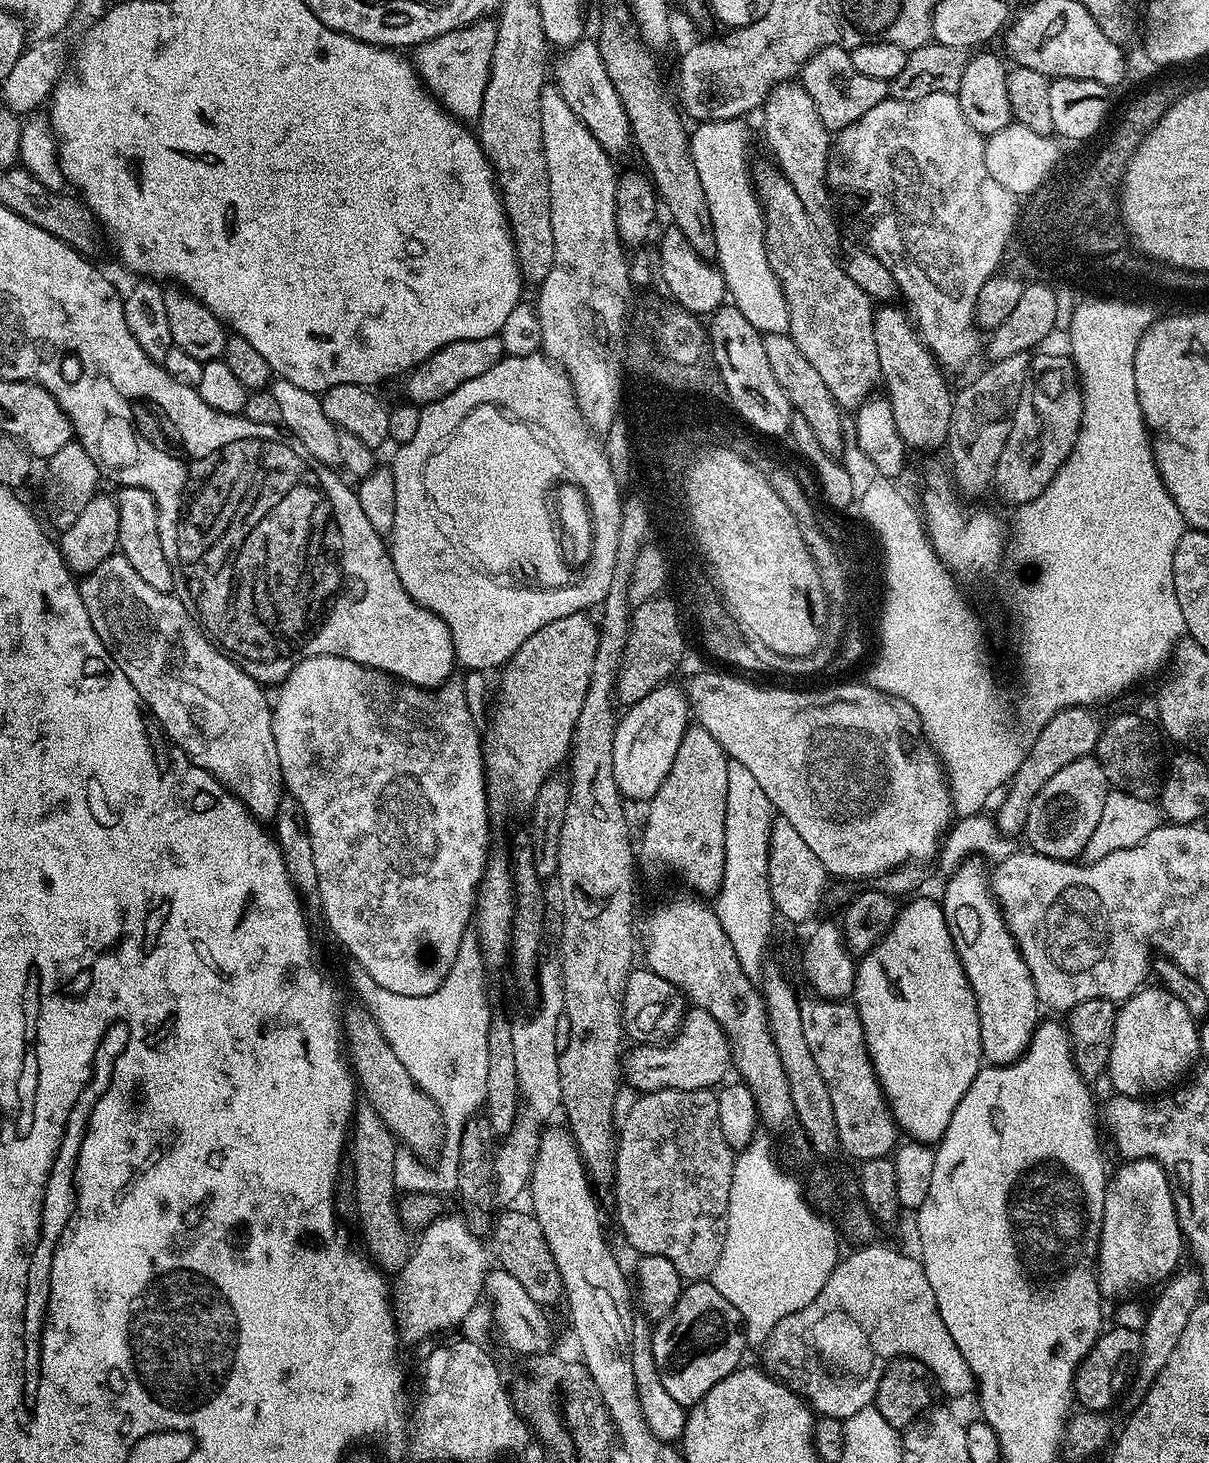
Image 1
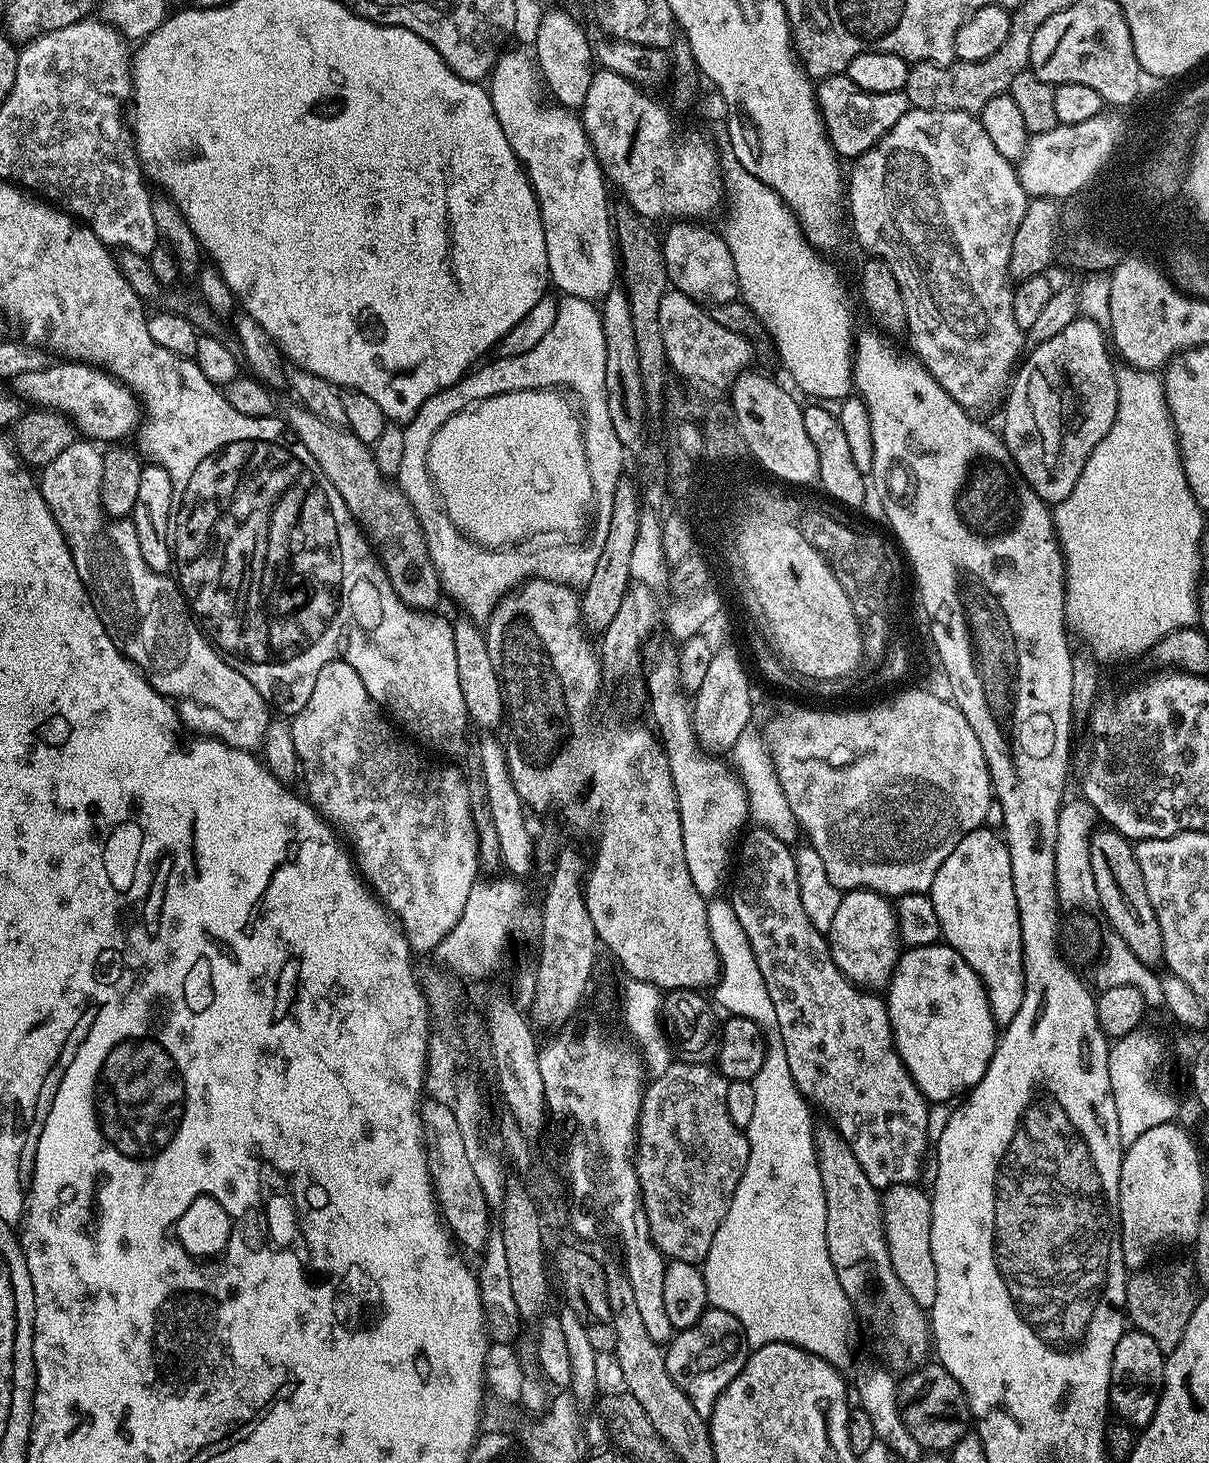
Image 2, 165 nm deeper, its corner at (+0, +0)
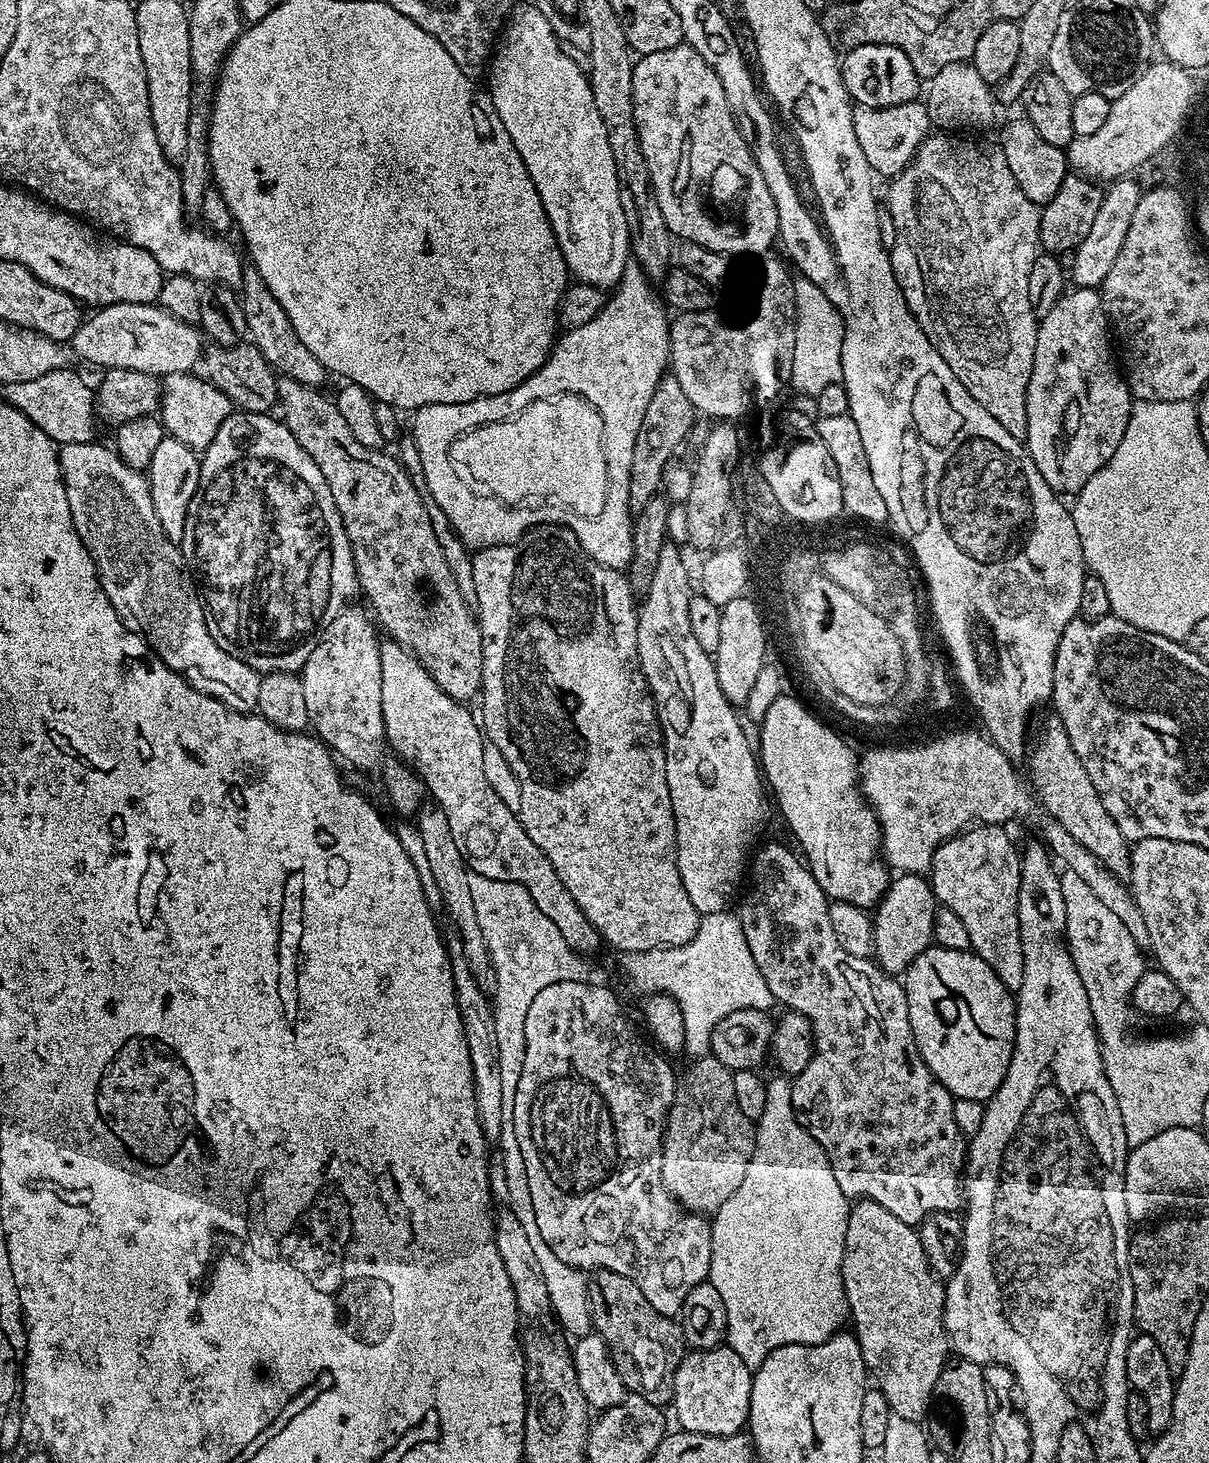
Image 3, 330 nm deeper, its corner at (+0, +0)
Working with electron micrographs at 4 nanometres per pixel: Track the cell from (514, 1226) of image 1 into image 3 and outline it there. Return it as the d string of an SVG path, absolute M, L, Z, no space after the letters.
M609 1268L591 1273L588 1301L593 1329L606 1342L610 1358L618 1370L618 1378L622 1378L625 1389L631 1395L646 1398L646 1402L661 1409L671 1405L674 1374L686 1355L679 1323L673 1317L658 1314L658 1310L646 1302L642 1290L638 1290L630 1278L614 1274Z

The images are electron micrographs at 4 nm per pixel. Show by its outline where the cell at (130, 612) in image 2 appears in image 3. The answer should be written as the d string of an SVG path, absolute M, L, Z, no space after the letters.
M100 443L63 445L59 449L60 472L64 475L66 502L70 502L74 530L78 530L78 538L82 538L88 548L102 590L106 598L110 598L110 606L114 606L131 632L143 636L162 663L183 676L202 694L212 696L235 712L255 713L261 673L234 658L234 654L226 654L226 650L210 638L194 573L185 562L179 543L166 538L166 530L162 530L162 522L158 522L158 514L154 514L154 498L150 498L147 475L126 466L109 445L107 448Z

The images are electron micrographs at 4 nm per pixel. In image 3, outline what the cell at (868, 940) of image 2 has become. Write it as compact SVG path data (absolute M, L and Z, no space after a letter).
M900 874L887 885L872 921L872 950L875 963L889 976L899 977L927 948L933 947L934 918L938 901L923 875Z

